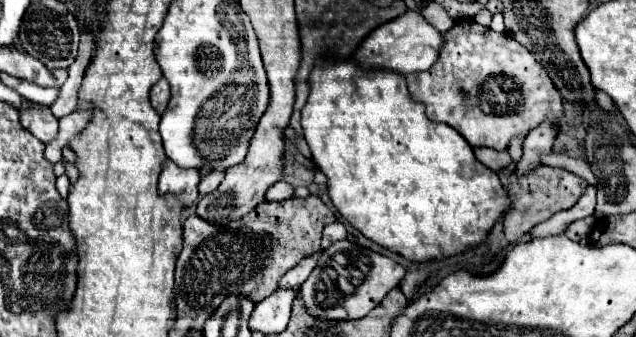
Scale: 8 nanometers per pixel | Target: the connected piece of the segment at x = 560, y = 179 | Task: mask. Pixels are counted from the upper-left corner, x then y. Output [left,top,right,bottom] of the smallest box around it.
[499,166,587,242]

